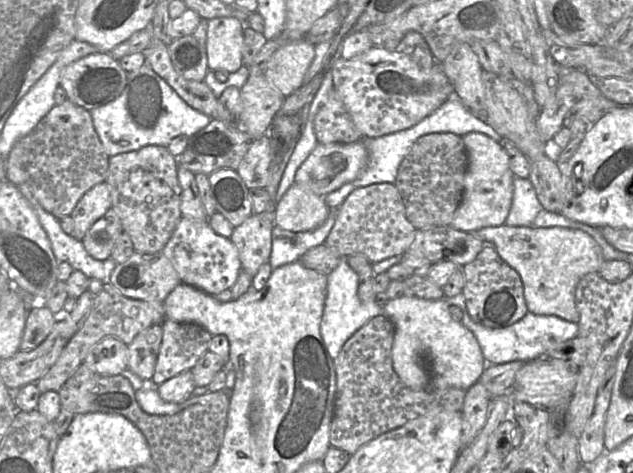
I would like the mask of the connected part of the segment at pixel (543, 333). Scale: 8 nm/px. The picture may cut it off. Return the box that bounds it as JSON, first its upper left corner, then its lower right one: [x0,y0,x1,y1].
[443,292,579,367]

